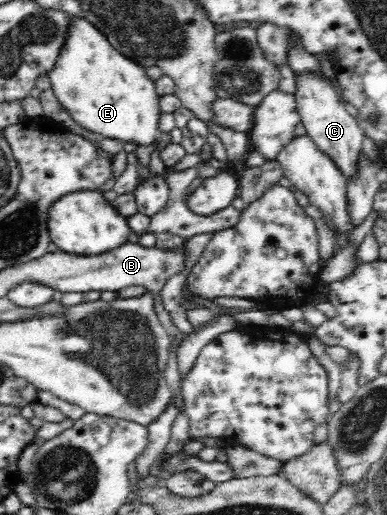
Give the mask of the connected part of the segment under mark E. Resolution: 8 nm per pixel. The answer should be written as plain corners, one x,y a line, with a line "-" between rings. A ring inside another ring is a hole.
70,16
66,43
60,49
56,65
47,75
51,81
51,89
62,107
84,130
108,139
120,140
124,144
134,142
140,147
156,144
160,139
161,132
158,128
158,119
162,115
162,110
160,110
160,104
158,104
159,95
155,90
155,81
146,76
145,68
138,65
138,62
124,57
118,50
114,49
106,36
84,17

